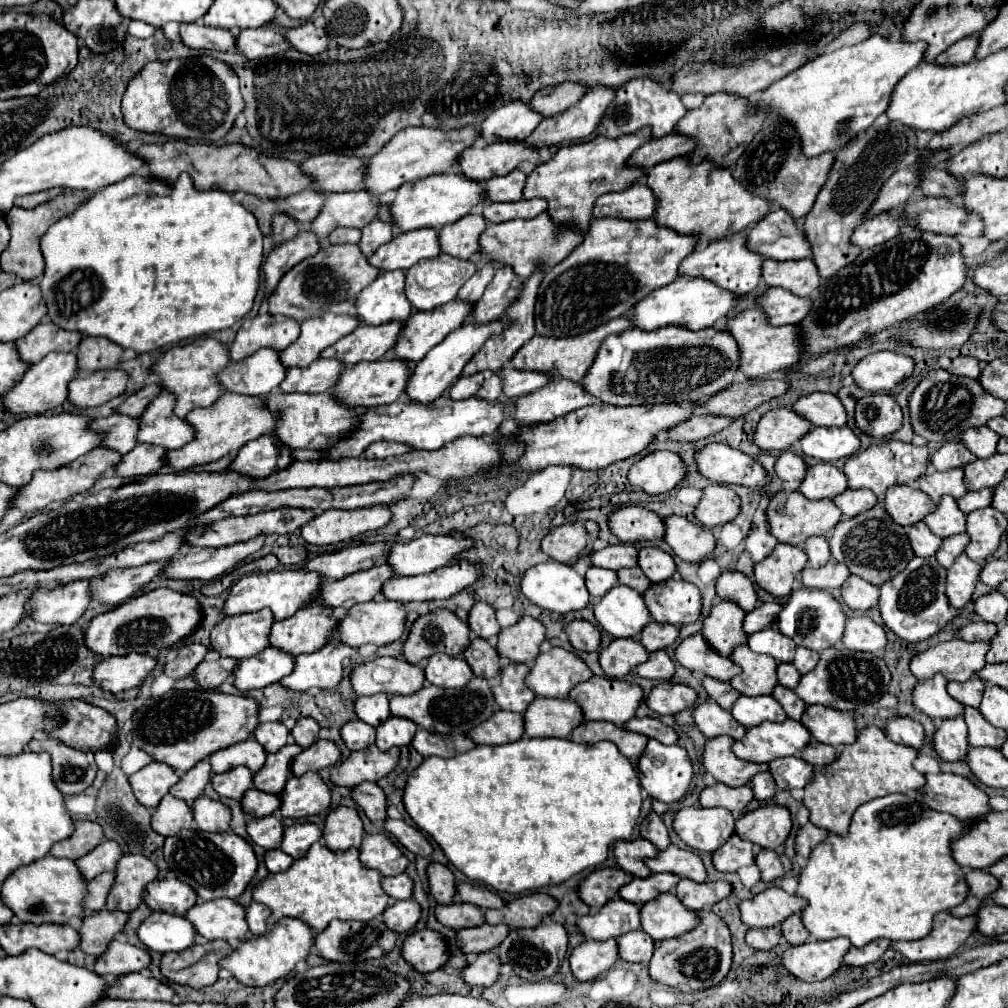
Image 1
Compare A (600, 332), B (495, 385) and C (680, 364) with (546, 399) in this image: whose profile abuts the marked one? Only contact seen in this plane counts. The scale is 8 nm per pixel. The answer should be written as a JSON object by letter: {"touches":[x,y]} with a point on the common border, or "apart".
{"A":{"touches":[567,379]},"B":"apart","C":{"touches":[589,391]}}

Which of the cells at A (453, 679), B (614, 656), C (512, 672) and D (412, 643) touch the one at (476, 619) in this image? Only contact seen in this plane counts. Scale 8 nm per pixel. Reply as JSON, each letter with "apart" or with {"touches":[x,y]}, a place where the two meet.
{"A":"apart","B":"apart","C":"apart","D":{"touches":[469,628]}}

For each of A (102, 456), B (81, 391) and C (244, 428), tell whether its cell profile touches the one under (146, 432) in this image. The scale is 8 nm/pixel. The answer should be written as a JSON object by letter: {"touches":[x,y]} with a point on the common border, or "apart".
{"A":"apart","B":"apart","C":{"touches":[191,440]}}

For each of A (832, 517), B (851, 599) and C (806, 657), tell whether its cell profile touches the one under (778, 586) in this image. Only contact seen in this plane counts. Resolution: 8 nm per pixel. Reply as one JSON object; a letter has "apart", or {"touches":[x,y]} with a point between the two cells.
{"A":{"touches":[790,544]},"B":"apart","C":"apart"}

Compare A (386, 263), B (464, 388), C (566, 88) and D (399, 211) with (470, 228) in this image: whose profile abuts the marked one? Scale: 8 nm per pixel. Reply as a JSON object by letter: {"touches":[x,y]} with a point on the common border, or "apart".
{"A":{"touches":[439,240]},"B":"apart","C":"apart","D":{"touches":[454,221]}}

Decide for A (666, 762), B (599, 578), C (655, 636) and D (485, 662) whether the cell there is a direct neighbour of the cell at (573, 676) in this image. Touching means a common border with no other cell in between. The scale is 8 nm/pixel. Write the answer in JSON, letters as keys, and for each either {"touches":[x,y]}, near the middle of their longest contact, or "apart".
{"A":"apart","B":"apart","C":"apart","D":"apart"}

